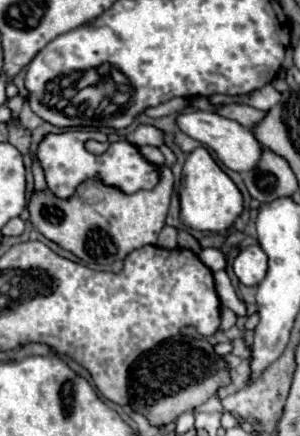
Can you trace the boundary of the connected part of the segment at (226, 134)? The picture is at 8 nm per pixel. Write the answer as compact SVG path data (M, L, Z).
M197 110L197 112L189 112L189 114L181 114L181 116L177 116L177 126L179 126L185 134L189 134L191 138L195 138L195 140L199 140L201 144L213 148L213 150L217 152L219 160L221 160L227 168L231 168L231 170L235 170L235 172L249 172L249 170L253 170L253 168L259 164L259 160L261 160L263 148L261 148L261 144L255 140L253 132L251 132L249 128L245 128L245 126L237 126L237 122L233 122L233 120L229 120L229 118L221 118L221 116L215 114L215 112Z

